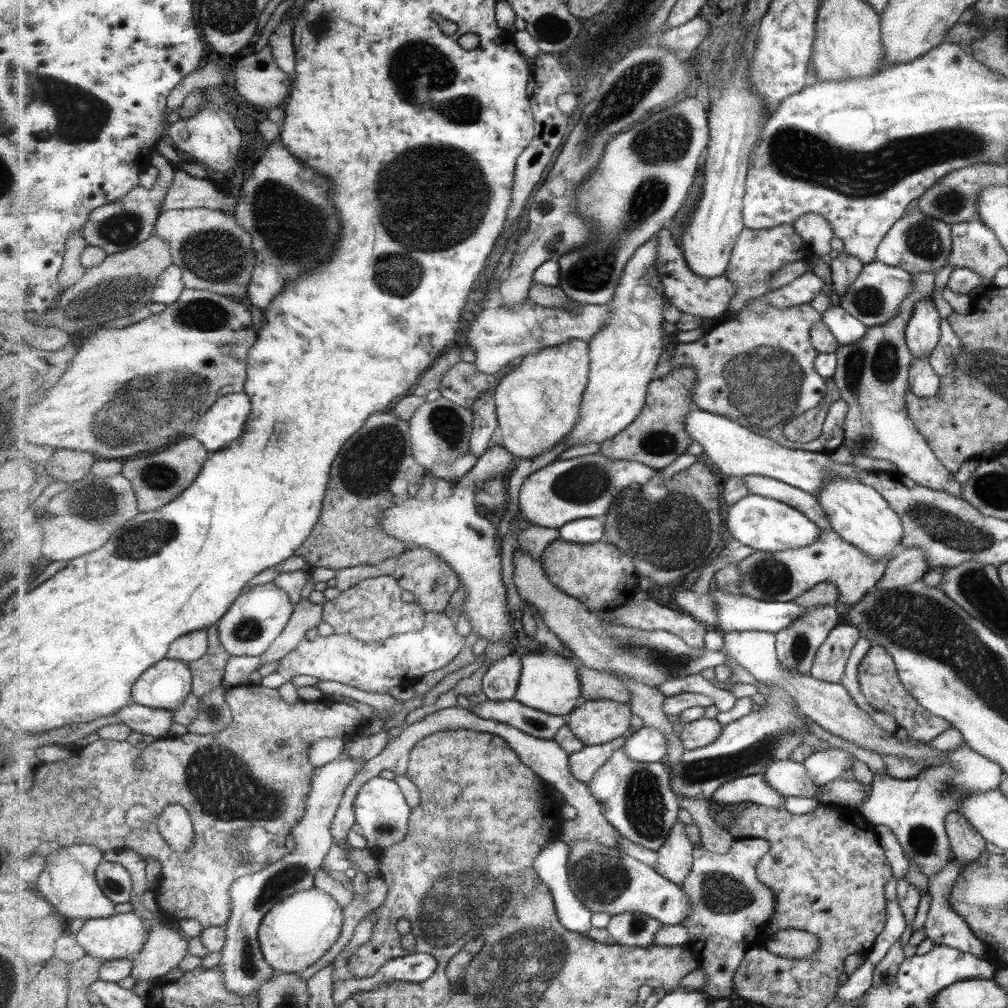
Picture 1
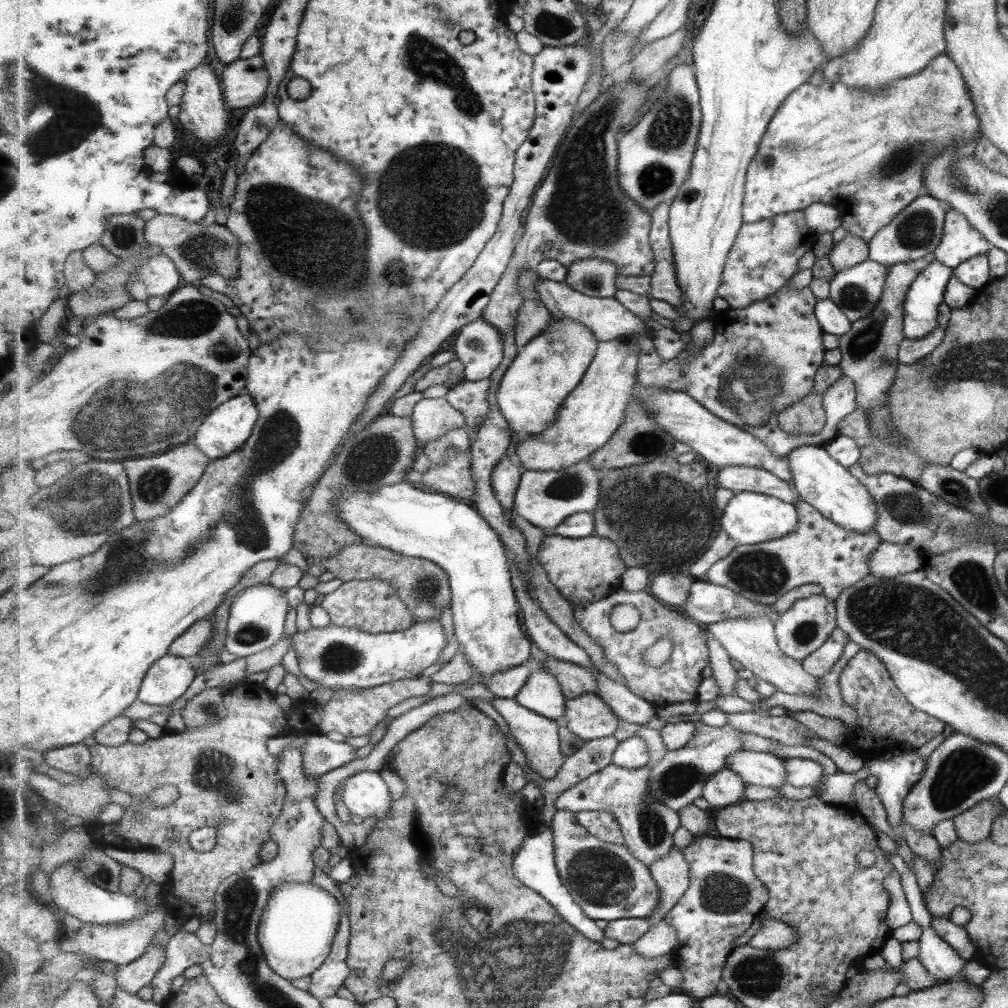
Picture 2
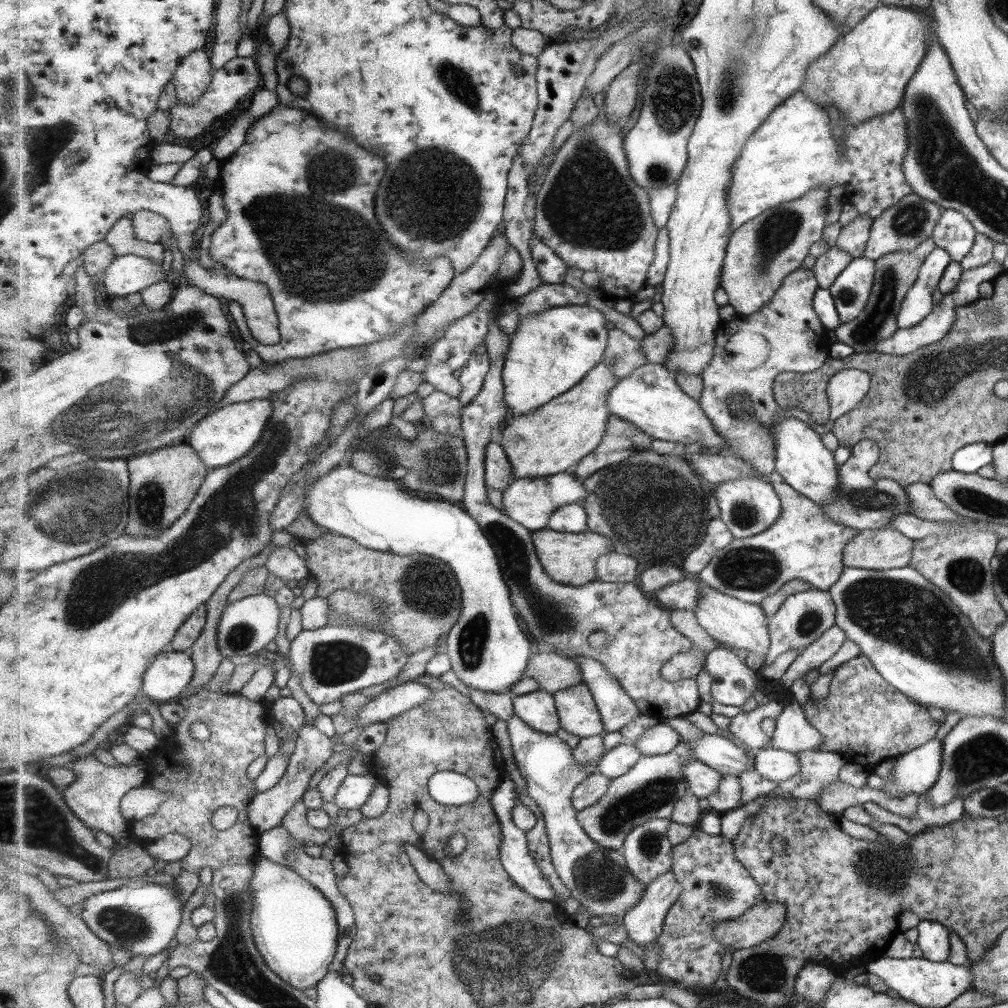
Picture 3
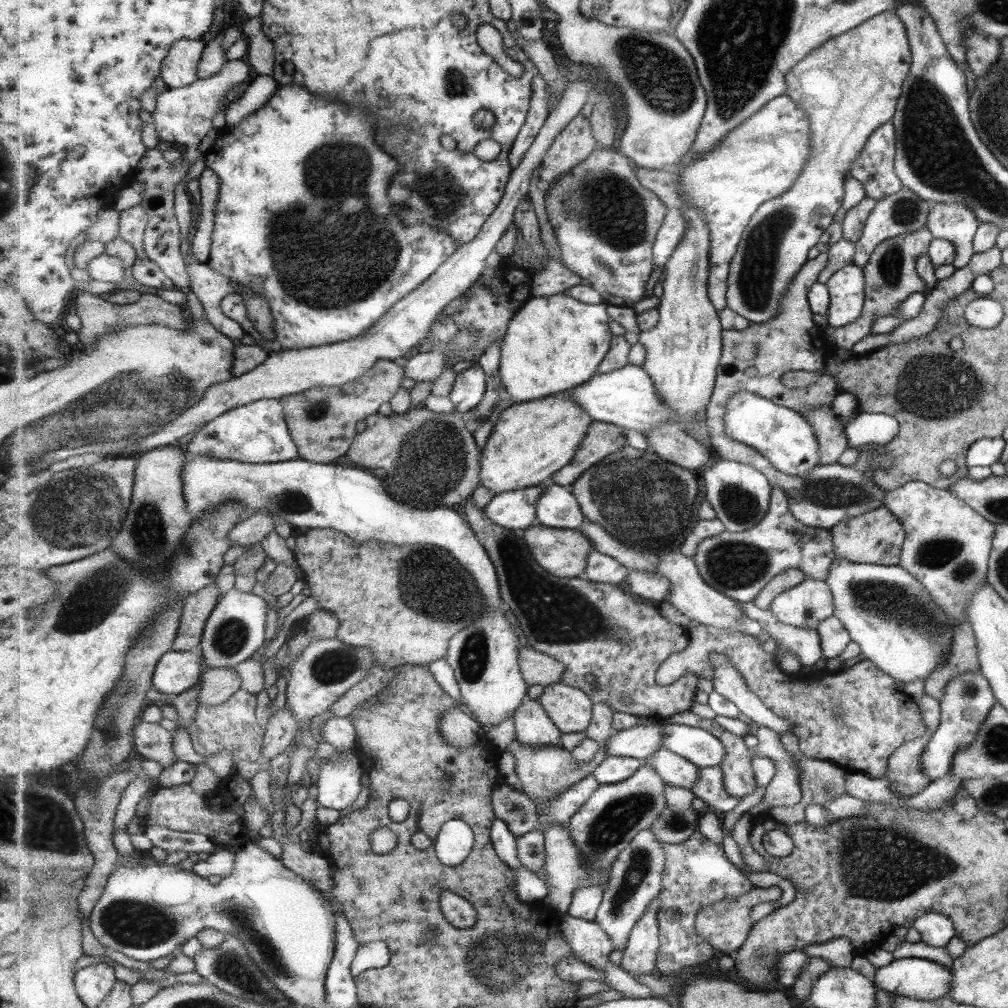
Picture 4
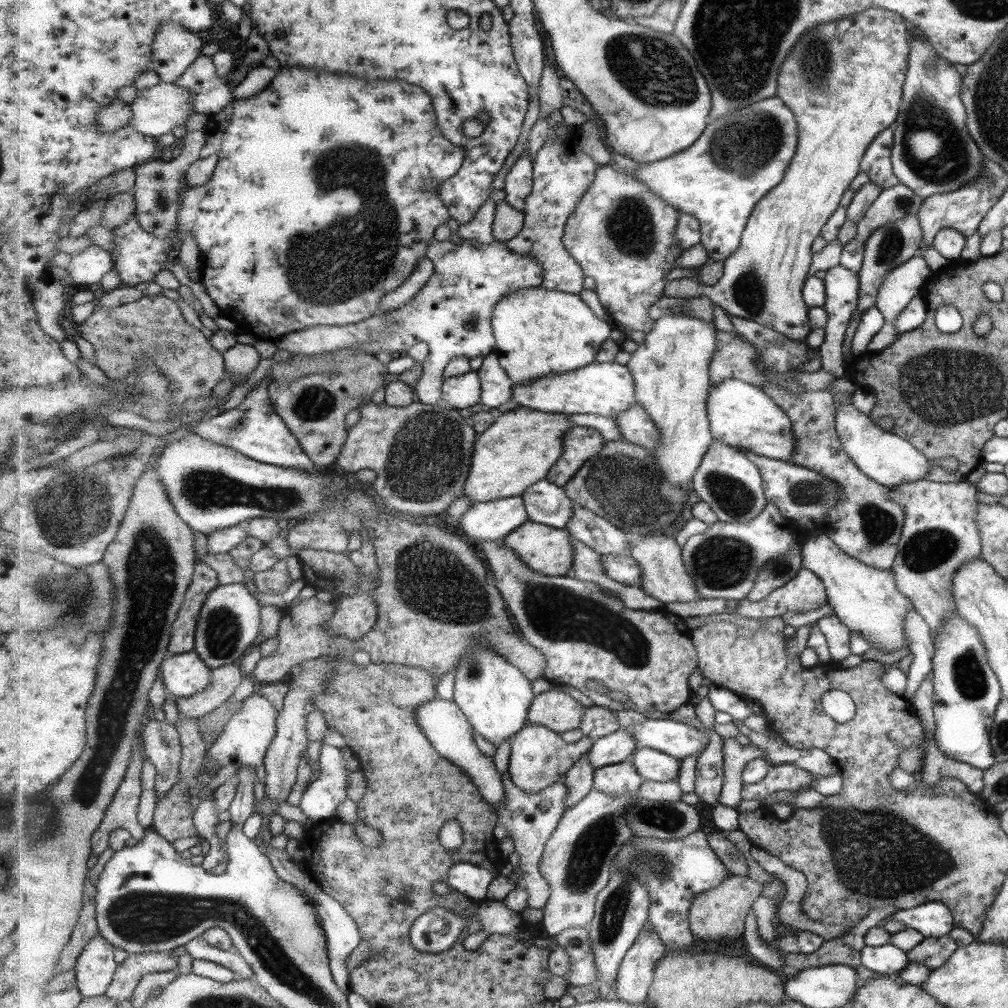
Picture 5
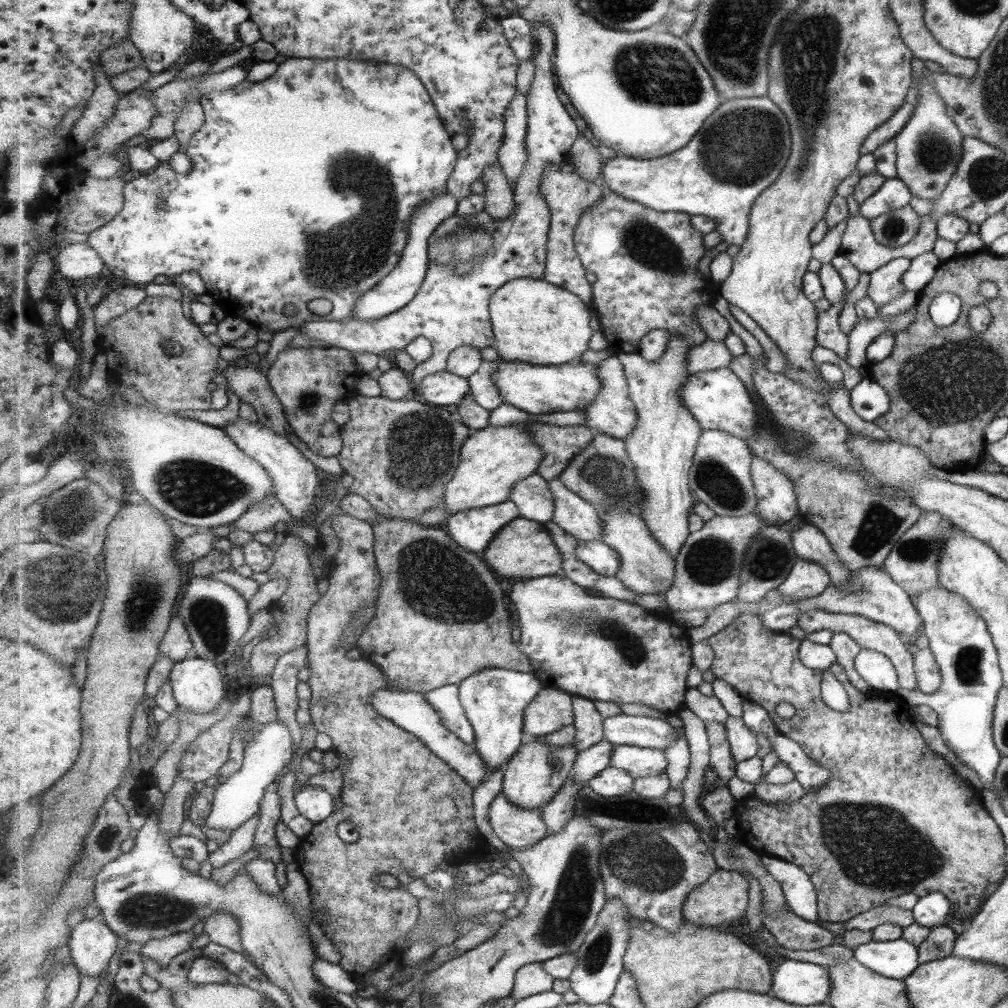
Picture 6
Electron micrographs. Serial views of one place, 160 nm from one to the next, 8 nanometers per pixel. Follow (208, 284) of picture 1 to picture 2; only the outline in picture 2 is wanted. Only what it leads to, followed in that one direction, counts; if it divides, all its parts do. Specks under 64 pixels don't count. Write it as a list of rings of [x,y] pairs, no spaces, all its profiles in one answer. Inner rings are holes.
[[[157,215],[146,224],[146,239],[151,245],[160,246],[181,273],[183,285],[198,285],[207,275],[220,274],[228,281],[240,276],[240,248],[242,242],[226,225],[205,224],[201,219],[191,222],[177,215]]]

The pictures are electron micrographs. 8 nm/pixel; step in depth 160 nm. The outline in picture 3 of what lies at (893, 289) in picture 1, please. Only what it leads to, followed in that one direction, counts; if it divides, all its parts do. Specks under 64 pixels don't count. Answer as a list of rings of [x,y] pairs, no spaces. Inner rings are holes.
[[[863,256],[852,258],[829,286],[841,324],[857,319],[866,307],[874,285],[875,266],[874,260]]]

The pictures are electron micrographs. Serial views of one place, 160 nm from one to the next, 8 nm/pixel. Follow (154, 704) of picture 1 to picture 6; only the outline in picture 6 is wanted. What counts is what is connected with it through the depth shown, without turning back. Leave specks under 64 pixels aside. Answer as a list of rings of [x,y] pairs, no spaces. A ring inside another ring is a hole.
[[[195,655],[175,663],[170,683],[178,703],[193,713],[211,712],[227,694],[224,668]]]

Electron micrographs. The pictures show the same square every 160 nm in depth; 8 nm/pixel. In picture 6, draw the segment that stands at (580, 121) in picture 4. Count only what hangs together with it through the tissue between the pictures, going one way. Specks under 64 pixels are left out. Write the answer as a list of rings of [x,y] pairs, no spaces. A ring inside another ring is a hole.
[[[568,159],[547,165],[544,168],[542,178],[544,179],[540,186],[540,192],[545,194],[544,199],[551,209],[551,228],[547,243],[548,255],[544,280],[574,293],[588,307],[591,307],[594,300],[593,284],[589,284],[585,278],[587,269],[583,267],[582,257],[577,252],[574,236],[581,215],[587,208],[596,205],[602,199],[605,178],[601,176],[594,181],[584,179],[578,168],[570,164]]]

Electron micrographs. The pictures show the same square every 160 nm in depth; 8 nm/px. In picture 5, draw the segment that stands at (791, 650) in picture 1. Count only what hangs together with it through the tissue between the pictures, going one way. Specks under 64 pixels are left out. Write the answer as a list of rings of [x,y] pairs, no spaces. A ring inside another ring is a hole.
[[[805,566],[797,578],[778,588],[769,598],[753,602],[746,598],[739,600],[735,613],[750,619],[776,618],[787,612],[809,612],[828,602],[822,580]]]

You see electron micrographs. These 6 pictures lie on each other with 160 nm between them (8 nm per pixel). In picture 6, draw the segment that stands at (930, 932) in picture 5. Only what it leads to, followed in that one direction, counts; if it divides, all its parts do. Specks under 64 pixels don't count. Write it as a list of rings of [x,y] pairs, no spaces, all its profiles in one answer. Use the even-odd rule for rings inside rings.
[[[939,892],[918,898],[910,910],[914,922],[929,929],[943,924],[950,914],[949,903],[947,898]]]

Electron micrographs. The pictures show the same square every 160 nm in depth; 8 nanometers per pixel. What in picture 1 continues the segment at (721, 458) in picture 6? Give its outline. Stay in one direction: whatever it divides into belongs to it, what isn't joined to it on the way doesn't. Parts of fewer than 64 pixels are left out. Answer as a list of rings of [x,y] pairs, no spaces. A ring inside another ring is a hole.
[[[749,493],[726,509],[724,529],[727,529],[733,538],[746,546],[751,546],[755,551],[769,553],[811,547],[820,539],[819,525],[806,513],[783,501],[755,493]]]

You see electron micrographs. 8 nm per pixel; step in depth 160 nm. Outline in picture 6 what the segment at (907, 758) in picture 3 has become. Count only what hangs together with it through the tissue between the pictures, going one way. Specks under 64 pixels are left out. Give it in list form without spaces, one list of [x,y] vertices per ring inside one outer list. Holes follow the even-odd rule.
[[[940,583],[938,586],[924,590],[913,598],[913,605],[923,621],[923,633],[928,640],[928,649],[934,655],[934,661],[941,673],[941,683],[938,690],[931,694],[923,694],[918,688],[905,690],[897,688],[895,696],[900,702],[910,705],[923,704],[929,706],[937,714],[937,728],[941,740],[956,754],[957,759],[971,770],[975,771],[977,778],[981,780],[981,789],[991,789],[991,782],[995,780],[995,770],[1002,760],[1001,754],[995,749],[993,741],[994,707],[997,701],[998,691],[1002,688],[1002,671],[998,665],[998,653],[991,640],[987,629],[987,622],[966,603],[960,596],[949,592]]]

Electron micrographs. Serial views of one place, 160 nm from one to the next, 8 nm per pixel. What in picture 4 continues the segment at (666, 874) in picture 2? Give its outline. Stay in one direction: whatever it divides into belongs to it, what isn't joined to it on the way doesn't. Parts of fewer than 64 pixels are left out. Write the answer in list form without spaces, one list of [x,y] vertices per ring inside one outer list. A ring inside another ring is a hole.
[[[655,898],[628,936],[626,956],[621,968],[633,974],[635,978],[637,975],[655,970],[658,950],[661,946],[659,924],[661,905],[661,898]]]

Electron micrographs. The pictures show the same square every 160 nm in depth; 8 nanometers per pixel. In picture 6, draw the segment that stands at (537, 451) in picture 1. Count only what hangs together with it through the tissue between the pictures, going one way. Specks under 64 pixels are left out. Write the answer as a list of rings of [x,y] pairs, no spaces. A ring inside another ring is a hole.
[[[516,279],[499,288],[490,303],[490,316],[496,337],[495,349],[499,358],[509,362],[541,365],[571,363],[589,351],[591,335],[595,332],[591,330],[591,308],[579,296],[544,279]]]

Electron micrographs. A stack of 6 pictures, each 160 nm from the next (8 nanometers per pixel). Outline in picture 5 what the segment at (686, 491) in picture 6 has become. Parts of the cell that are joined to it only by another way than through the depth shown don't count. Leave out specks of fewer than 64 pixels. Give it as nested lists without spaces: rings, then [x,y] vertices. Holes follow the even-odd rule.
[[[667,314],[655,321],[645,344],[638,346],[627,366],[638,382],[639,405],[658,424],[662,443],[653,450],[666,480],[680,487],[691,485],[705,455],[716,441],[707,412],[712,391],[711,363],[717,352],[716,324],[689,314]]]

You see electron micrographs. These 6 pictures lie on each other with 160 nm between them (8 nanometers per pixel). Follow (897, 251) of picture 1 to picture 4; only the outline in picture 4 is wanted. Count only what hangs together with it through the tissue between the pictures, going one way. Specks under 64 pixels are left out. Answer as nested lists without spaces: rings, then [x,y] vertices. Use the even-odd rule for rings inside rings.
[[[905,186],[902,187],[901,191],[876,201],[863,227],[862,236],[857,242],[853,242],[854,255],[852,264],[857,265],[857,268],[862,268],[870,260],[870,255],[874,252],[874,248],[879,243],[883,243],[884,239],[894,238],[894,236],[906,234],[906,232],[915,232],[925,227],[930,210],[934,206],[935,203],[933,201],[921,200]]]

